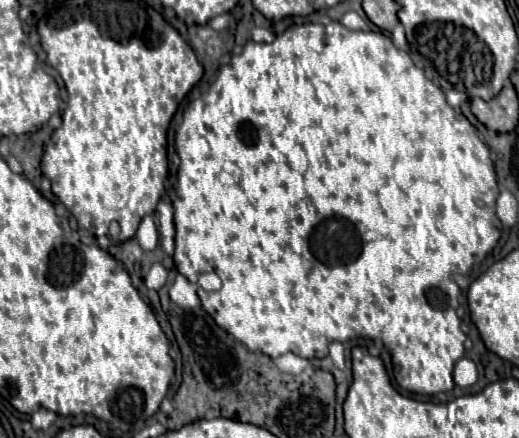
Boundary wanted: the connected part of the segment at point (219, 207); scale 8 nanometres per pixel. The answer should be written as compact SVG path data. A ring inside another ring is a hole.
M331 21L327 25L293 25L275 37L273 43L247 41L243 51L233 55L231 63L219 69L219 75L207 93L203 93L185 109L183 123L177 129L175 147L181 165L177 175L176 197L173 200L177 231L173 261L181 275L203 288L197 289L203 309L221 329L247 345L247 349L261 351L273 359L285 353L293 353L303 359L325 357L331 341L343 343L363 335L369 339L381 339L391 351L393 365L399 373L393 377L399 387L425 395L453 389L451 373L455 361L463 357L465 333L461 331L459 317L455 315L455 297L459 287L449 279L449 275L469 273L471 267L483 261L483 257L497 245L501 235L501 221L495 215L499 189L489 149L477 137L475 127L467 121L467 117L457 115L447 105L443 91L433 85L425 73L413 65L411 57L397 49L393 41L387 39L387 35L373 31L351 31L339 21Z

